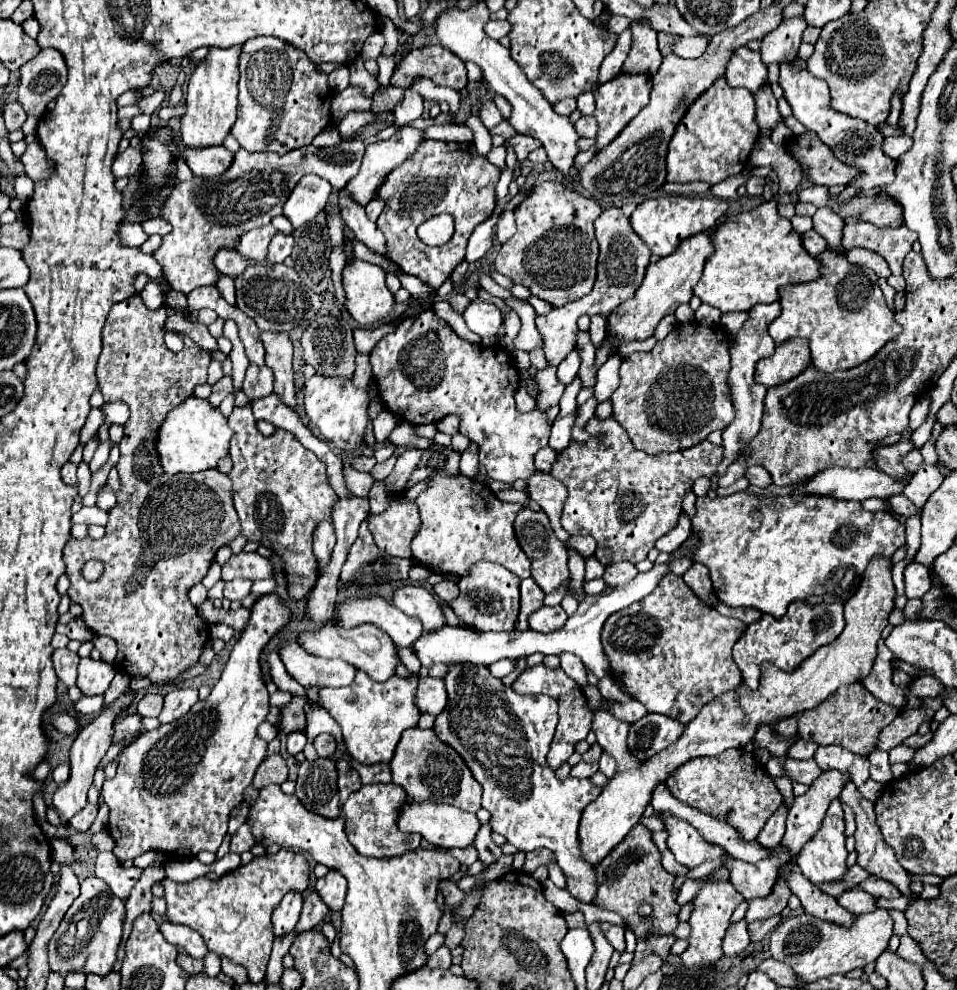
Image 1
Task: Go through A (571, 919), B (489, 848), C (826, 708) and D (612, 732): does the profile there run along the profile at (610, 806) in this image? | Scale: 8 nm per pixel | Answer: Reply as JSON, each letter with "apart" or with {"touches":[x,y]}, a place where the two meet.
{"A":"apart","B":"apart","C":{"touches":[830,694]},"D":{"touches":[631,769]}}

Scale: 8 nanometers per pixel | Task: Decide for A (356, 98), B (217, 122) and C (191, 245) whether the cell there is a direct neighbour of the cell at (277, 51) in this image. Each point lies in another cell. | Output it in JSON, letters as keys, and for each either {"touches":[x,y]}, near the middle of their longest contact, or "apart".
{"A":{"touches":[330,109]},"B":{"touches":[238,89]},"C":{"touches":[275,152]}}

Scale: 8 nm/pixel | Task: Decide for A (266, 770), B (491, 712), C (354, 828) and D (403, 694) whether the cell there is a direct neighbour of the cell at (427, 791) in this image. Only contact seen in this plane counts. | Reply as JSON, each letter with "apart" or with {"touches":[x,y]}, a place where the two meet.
{"A":"apart","B":{"touches":[463,760]},"C":{"touches":[402,789]},"D":{"touches":[398,741]}}

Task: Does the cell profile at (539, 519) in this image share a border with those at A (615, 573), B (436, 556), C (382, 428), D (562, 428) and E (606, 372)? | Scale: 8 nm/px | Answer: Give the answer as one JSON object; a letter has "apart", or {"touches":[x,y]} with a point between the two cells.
{"A":"apart","B":{"touches":[519,543]},"C":"apart","D":"apart","E":"apart"}

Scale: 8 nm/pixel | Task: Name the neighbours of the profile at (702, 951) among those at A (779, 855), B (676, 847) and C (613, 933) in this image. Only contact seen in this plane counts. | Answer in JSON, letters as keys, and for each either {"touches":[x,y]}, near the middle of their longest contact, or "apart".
{"A":{"touches":[736,890]},"B":"apart","C":"apart"}

